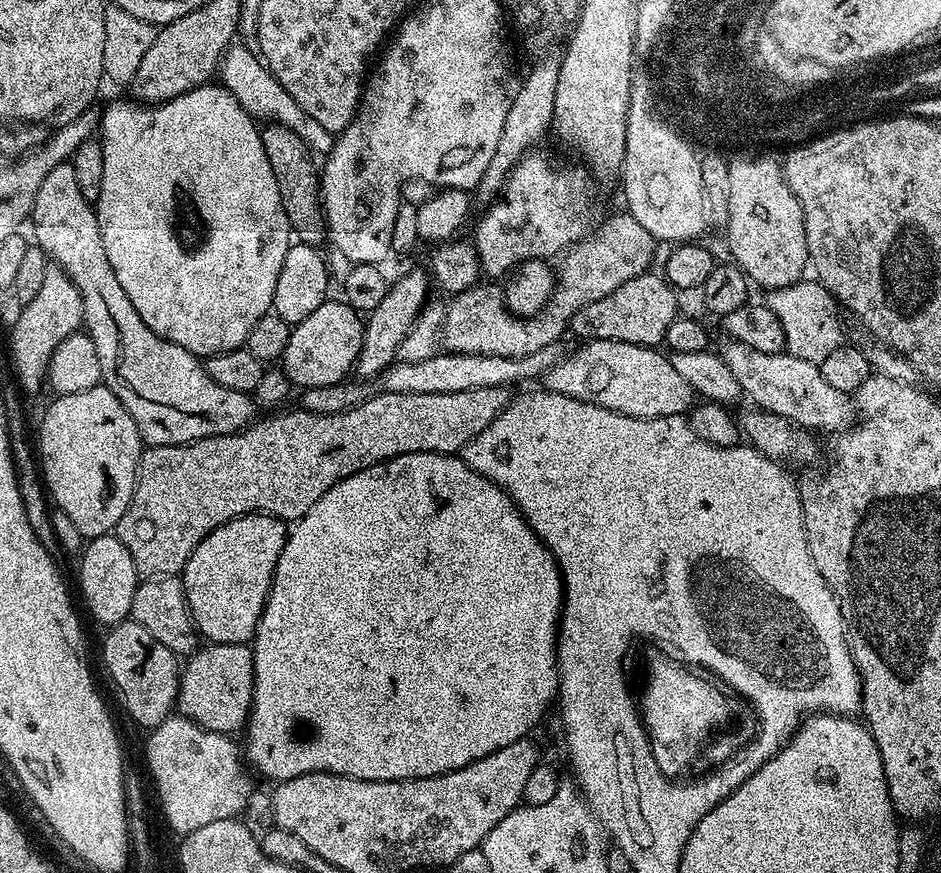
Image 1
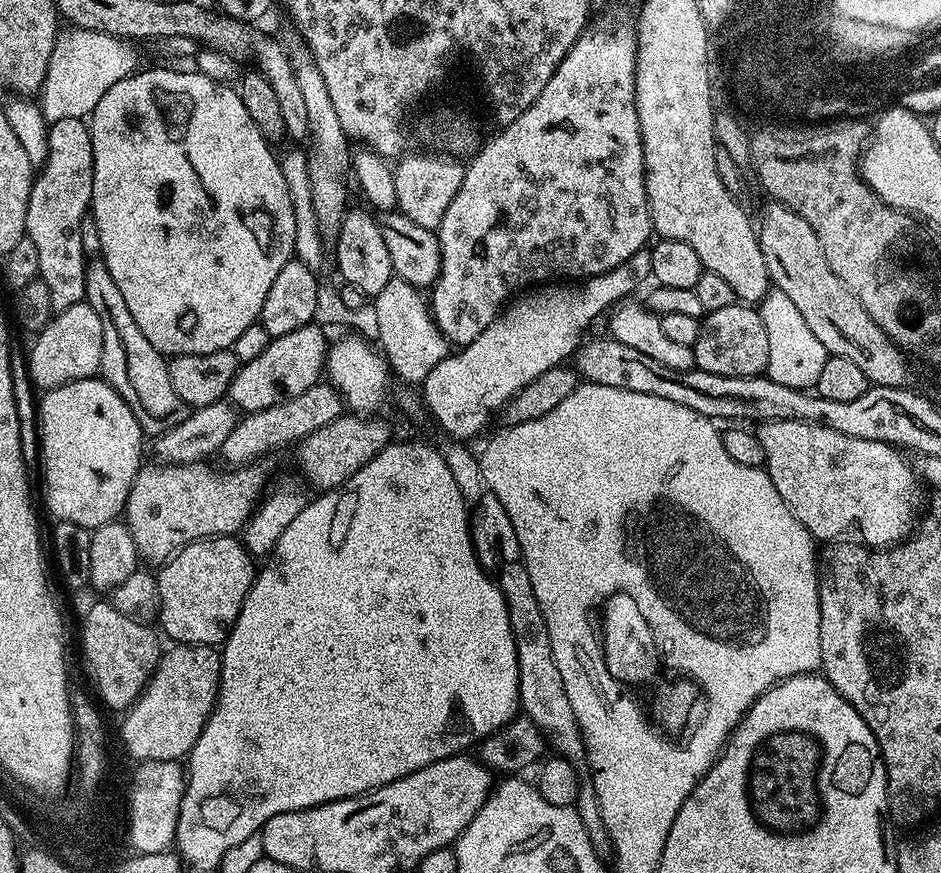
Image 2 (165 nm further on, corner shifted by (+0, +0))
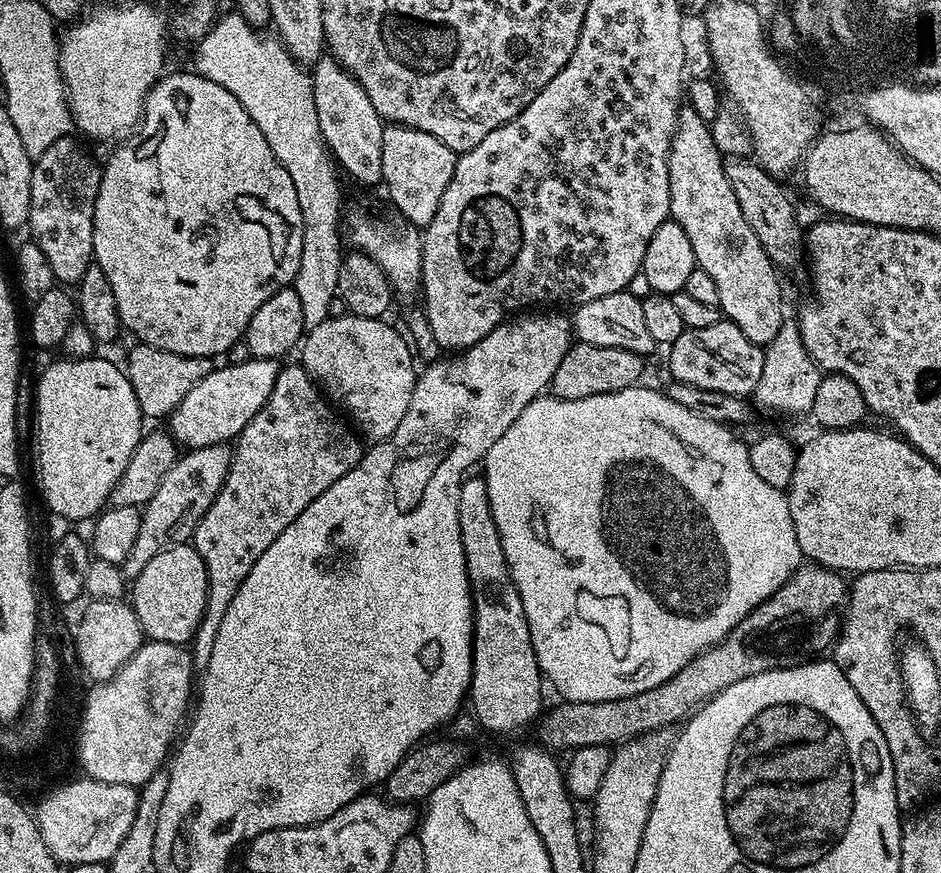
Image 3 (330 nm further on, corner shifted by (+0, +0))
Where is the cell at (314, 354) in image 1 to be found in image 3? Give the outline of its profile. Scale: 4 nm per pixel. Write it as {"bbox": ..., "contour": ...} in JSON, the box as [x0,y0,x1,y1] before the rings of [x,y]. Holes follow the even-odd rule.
{"bbox":[170,358,281,450],"contour":[[[255,358],[241,364],[225,363],[223,367],[213,367],[212,372],[206,374],[206,378],[202,378],[202,382],[198,382],[198,386],[194,386],[194,390],[190,390],[190,394],[186,394],[186,398],[182,398],[182,402],[172,411],[170,435],[177,445],[191,450],[202,446],[228,444],[235,441],[243,428],[252,421],[254,414],[258,414],[258,410],[262,410],[262,406],[266,406],[281,369],[281,365],[275,360],[258,360]]]}

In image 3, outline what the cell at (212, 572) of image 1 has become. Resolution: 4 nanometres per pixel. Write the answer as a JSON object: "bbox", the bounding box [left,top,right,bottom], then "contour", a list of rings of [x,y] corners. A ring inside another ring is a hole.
{"bbox":[130,544,208,645],"contour":[[[191,544],[154,554],[130,584],[130,603],[148,640],[187,645],[204,617],[208,579],[202,558]]]}

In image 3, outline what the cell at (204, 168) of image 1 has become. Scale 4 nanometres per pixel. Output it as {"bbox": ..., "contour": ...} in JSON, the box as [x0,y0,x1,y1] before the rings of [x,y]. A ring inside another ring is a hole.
{"bbox":[92,71,302,356],"contour":[[[195,71],[165,74],[157,80],[144,100],[144,114],[138,133],[125,139],[121,148],[112,152],[108,165],[103,165],[100,174],[100,189],[94,202],[94,238],[92,239],[92,255],[94,263],[106,274],[110,287],[114,290],[114,298],[118,301],[118,314],[121,325],[136,335],[135,339],[142,344],[149,344],[158,350],[170,350],[170,354],[179,356],[207,356],[227,353],[229,348],[241,343],[244,331],[248,328],[250,318],[254,318],[254,310],[266,302],[278,290],[289,287],[295,281],[302,258],[302,210],[298,210],[298,193],[294,190],[294,178],[274,158],[274,150],[270,150],[270,142],[266,142],[266,134],[254,126],[254,118],[246,114],[242,102],[209,78],[197,75]]]}

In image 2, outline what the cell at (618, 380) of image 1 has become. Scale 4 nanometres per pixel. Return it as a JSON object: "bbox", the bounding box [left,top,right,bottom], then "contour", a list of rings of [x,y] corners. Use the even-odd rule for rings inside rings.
{"bbox":[755,420,918,550],"contour":[[[766,420],[755,429],[755,433],[758,442],[762,442],[764,463],[768,477],[774,482],[774,490],[778,490],[778,494],[782,494],[786,506],[792,511],[794,518],[798,518],[798,522],[802,522],[802,526],[806,526],[806,530],[812,535],[813,541],[821,542],[820,540],[832,540],[831,542],[836,542],[841,538],[847,537],[844,535],[846,535],[847,532],[854,531],[855,528],[857,534],[861,536],[859,539],[872,550],[880,550],[876,548],[887,550],[891,548],[892,545],[899,544],[908,539],[914,528],[914,520],[912,524],[912,511],[916,508],[916,482],[918,484],[918,476],[911,463],[906,459],[903,451],[897,450],[891,444],[883,444],[877,440],[850,438],[846,434],[838,434],[838,430],[830,430],[821,424],[807,424],[801,420]]]}

